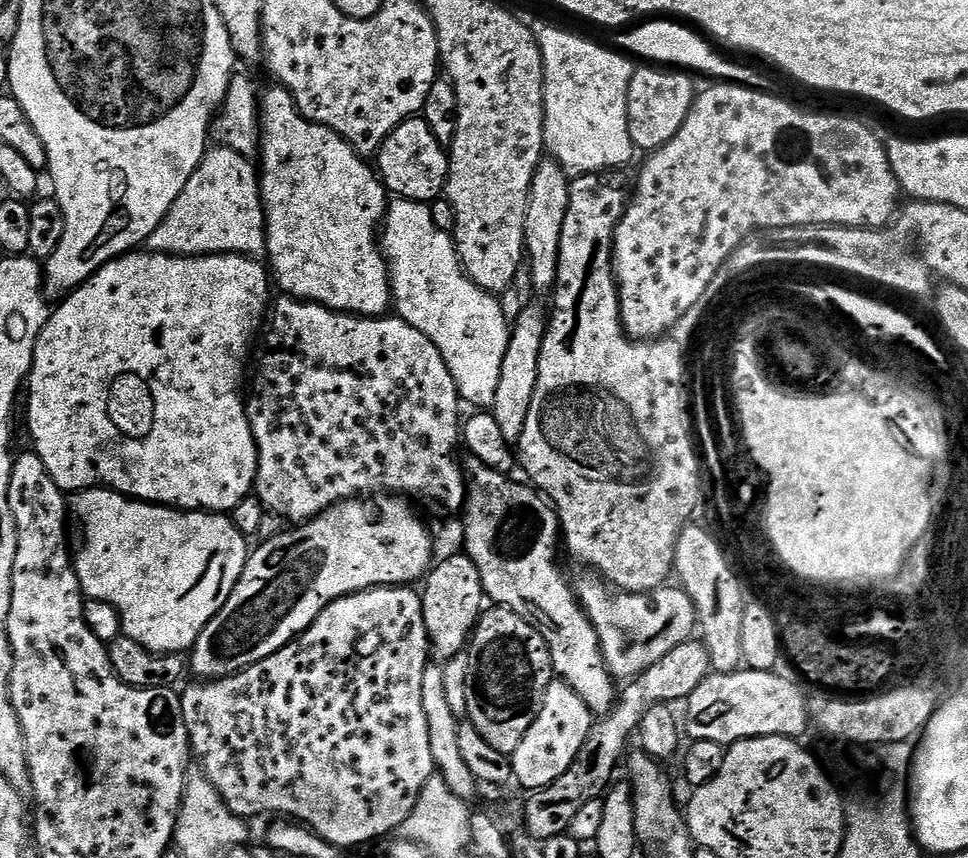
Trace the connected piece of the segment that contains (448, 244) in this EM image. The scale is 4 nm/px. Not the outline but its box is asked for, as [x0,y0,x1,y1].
[378,199,510,410]

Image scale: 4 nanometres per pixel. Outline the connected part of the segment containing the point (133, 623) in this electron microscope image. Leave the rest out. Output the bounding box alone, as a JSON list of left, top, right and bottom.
[70,486,250,653]

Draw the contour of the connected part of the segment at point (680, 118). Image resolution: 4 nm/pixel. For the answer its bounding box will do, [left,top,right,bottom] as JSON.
[628,66,698,154]

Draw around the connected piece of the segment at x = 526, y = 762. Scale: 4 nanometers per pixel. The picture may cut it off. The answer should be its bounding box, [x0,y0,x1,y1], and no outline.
[510,679,594,790]

